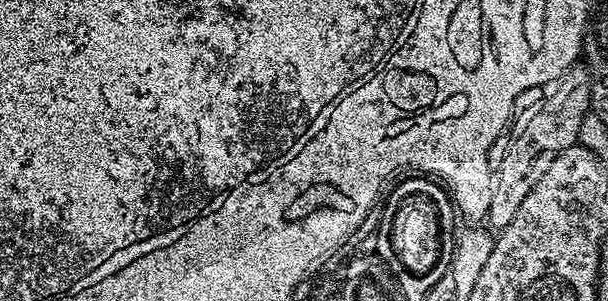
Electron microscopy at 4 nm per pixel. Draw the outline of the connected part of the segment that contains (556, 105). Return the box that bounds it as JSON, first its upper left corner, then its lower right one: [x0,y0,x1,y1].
[487,64,590,232]

